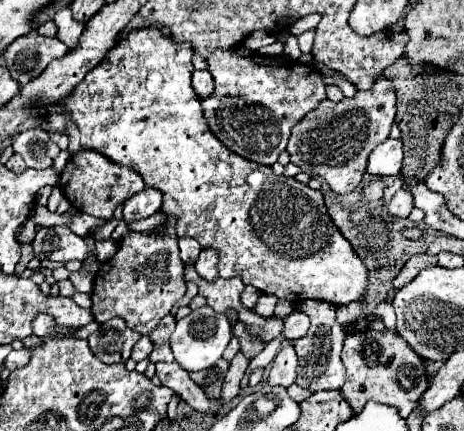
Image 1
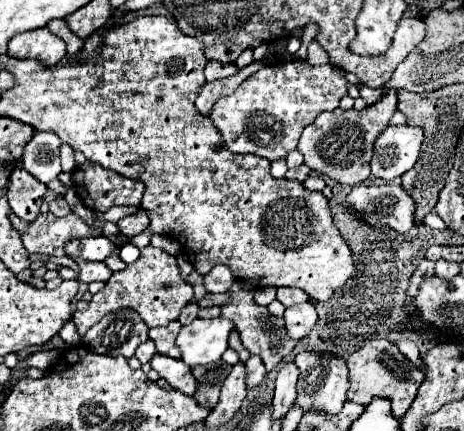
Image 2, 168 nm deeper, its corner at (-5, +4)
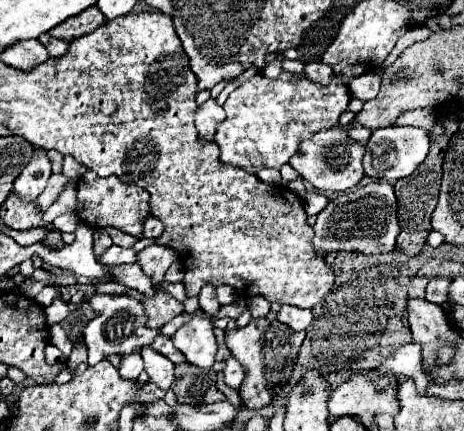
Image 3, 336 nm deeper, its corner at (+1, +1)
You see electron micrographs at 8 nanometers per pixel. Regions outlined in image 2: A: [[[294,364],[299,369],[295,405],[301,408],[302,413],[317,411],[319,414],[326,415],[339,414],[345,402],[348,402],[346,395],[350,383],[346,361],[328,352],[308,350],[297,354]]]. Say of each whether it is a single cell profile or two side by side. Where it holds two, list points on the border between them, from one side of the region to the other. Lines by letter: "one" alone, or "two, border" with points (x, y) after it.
A: one

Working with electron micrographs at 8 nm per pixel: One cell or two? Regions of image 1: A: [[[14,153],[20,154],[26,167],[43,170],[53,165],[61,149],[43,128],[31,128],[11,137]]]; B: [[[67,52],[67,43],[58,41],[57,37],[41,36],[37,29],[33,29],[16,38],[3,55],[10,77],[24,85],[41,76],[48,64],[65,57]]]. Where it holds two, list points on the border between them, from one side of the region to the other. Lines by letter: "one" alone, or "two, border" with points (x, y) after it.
A: one
B: one

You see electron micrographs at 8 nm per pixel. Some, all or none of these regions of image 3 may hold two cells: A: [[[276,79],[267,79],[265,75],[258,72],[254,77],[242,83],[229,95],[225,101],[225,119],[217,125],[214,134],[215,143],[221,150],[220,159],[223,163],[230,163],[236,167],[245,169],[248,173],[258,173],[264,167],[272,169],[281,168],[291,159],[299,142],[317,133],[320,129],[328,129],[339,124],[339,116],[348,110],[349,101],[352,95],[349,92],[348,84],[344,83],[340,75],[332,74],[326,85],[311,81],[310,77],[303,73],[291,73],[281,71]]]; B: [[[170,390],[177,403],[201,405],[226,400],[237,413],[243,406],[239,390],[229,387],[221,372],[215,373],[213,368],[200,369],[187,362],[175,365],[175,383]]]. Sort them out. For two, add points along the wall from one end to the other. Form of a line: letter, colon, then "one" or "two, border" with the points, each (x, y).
A: one
B: two, border (218, 373), (215, 386), (226, 399)

